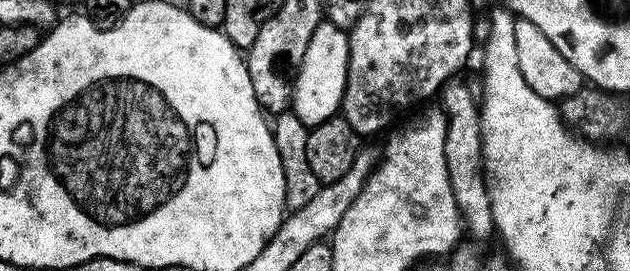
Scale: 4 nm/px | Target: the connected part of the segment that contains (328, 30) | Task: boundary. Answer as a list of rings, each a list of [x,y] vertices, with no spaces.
[[[324,19],[313,30],[313,38],[309,38],[309,46],[305,46],[305,58],[301,58],[299,71],[295,74],[293,89],[293,109],[300,122],[306,126],[320,124],[340,111],[343,103],[343,91],[347,85],[347,63],[349,62],[348,33],[339,28],[332,20]]]

